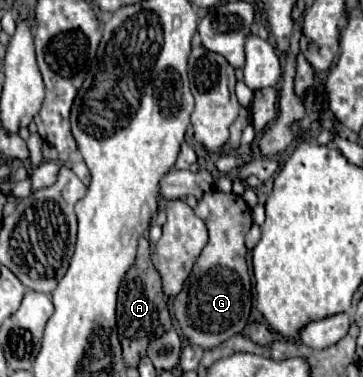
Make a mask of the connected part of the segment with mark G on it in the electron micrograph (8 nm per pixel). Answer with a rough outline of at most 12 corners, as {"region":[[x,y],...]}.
{"region":[[204,193],[210,239],[172,305],[182,333],[212,349],[240,333],[252,285],[240,195]]}

